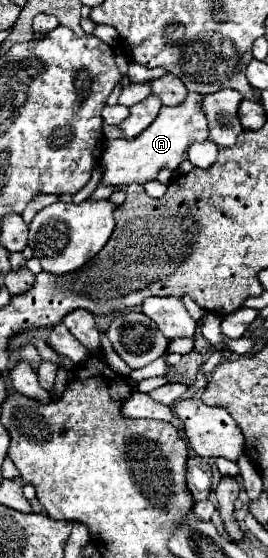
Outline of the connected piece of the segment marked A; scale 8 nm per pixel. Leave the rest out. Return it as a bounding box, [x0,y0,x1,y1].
[102,92,208,186]

